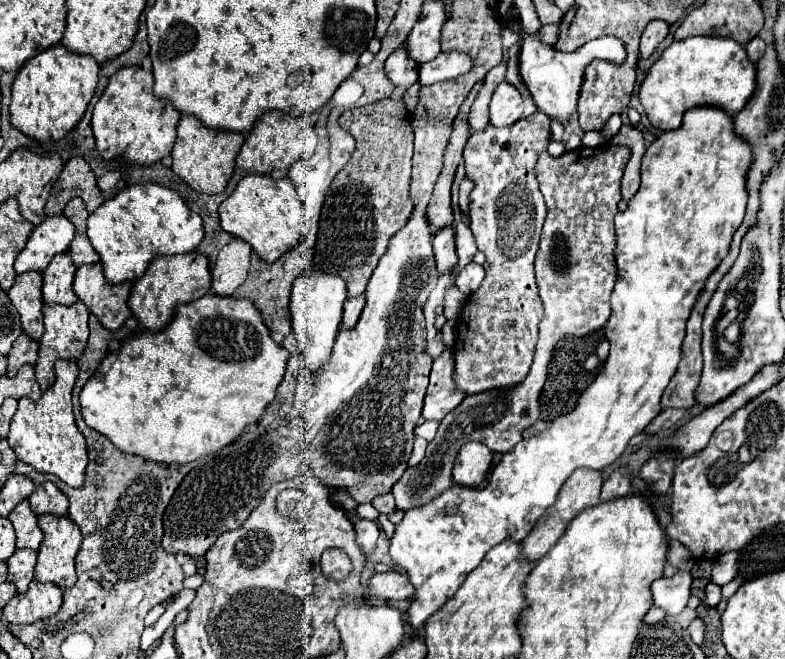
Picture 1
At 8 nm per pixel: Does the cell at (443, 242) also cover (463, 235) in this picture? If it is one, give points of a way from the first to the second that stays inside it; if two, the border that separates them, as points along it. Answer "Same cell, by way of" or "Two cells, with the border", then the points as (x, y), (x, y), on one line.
Two cells, with the border (452, 275), (458, 263), (453, 226)

